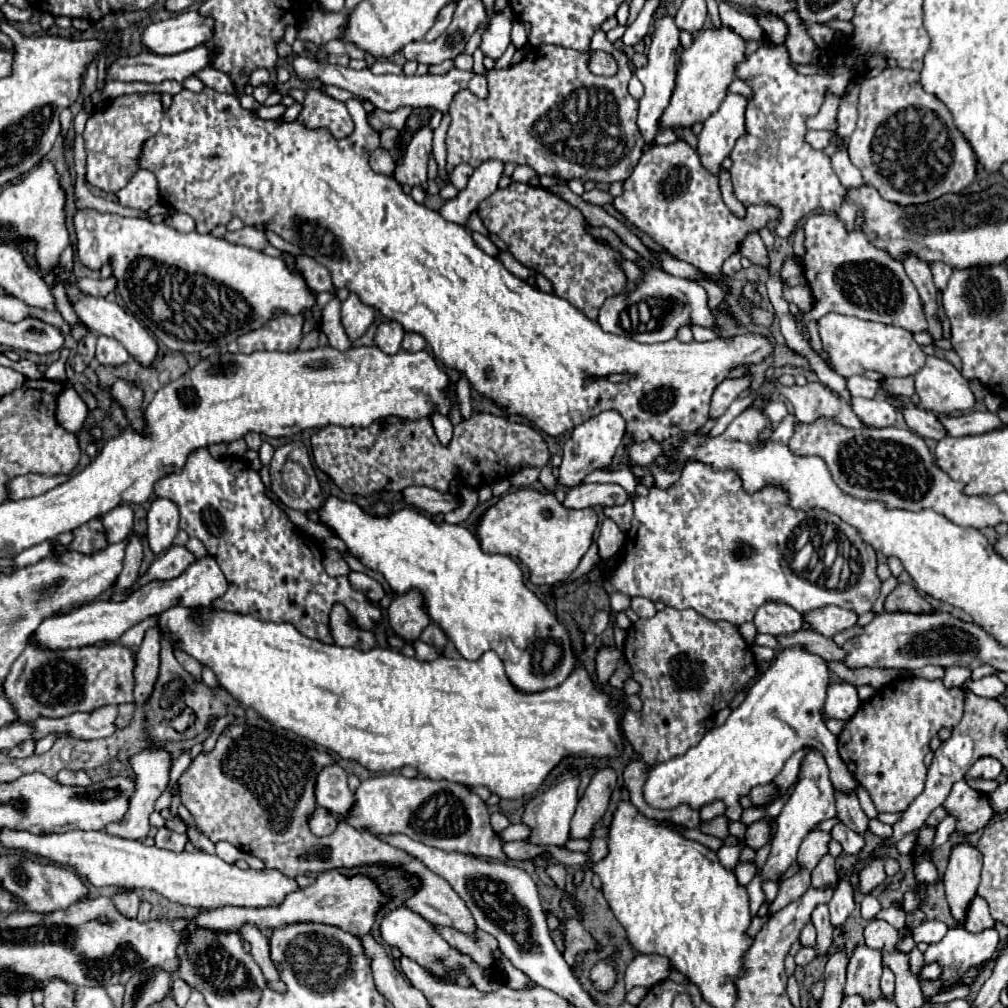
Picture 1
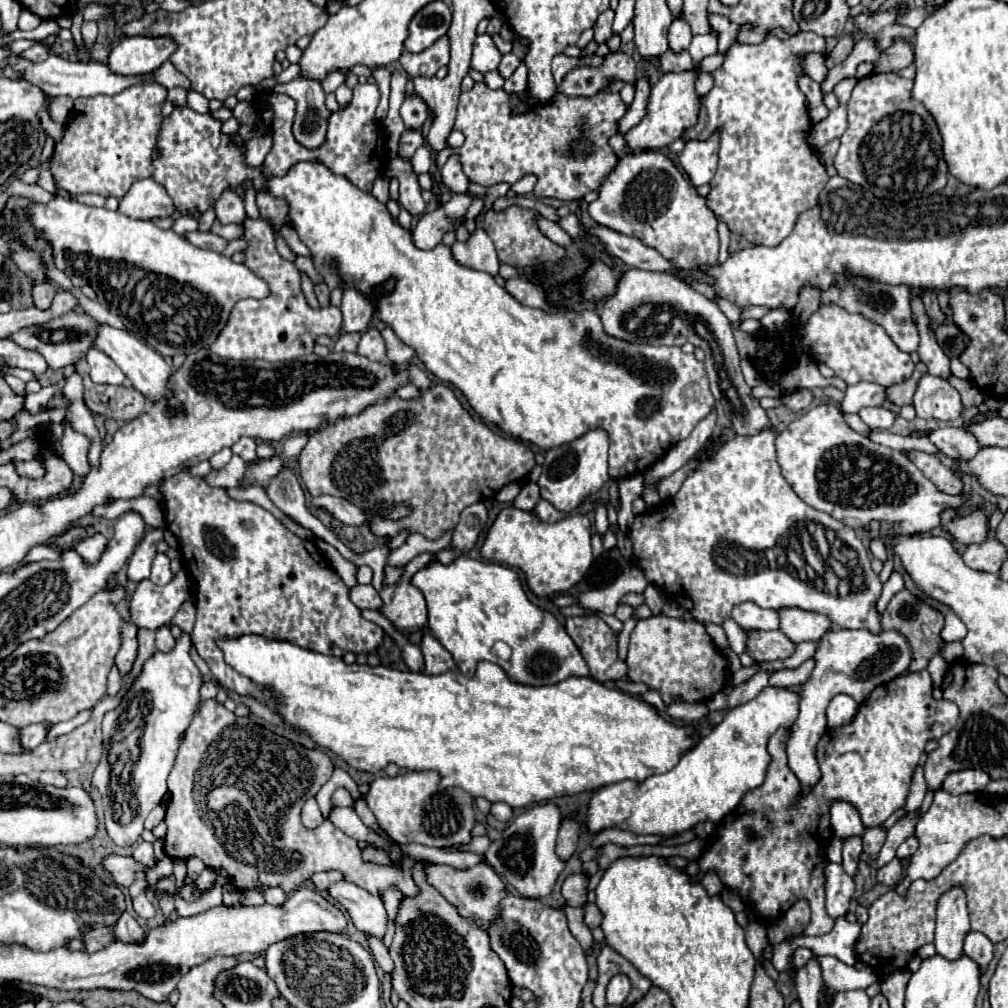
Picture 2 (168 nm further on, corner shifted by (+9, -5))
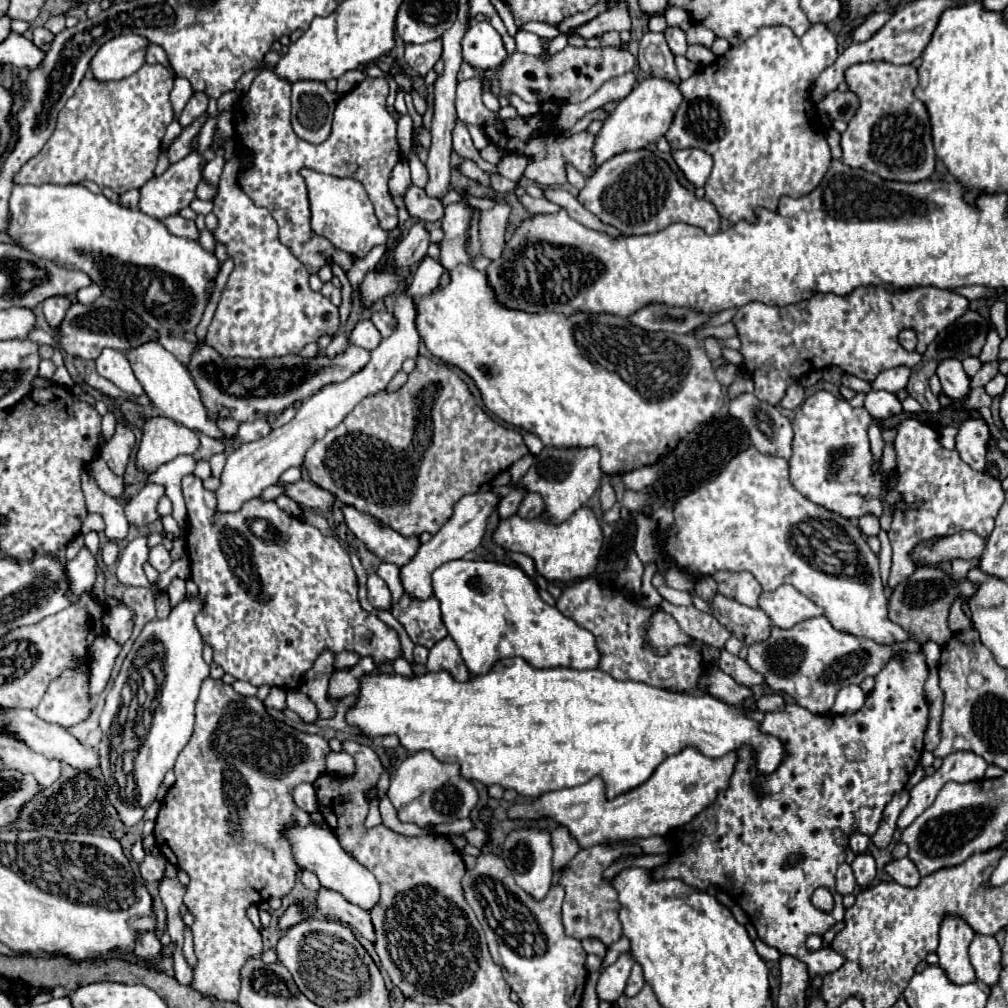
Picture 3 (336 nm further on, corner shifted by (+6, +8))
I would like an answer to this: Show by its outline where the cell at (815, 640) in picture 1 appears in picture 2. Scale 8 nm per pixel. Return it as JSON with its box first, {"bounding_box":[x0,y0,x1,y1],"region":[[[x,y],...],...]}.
{"bounding_box":[746,631,796,661],"region":[[[748,631],[746,653],[750,653],[754,661],[782,661],[796,653],[796,643],[788,641],[788,637],[784,637],[784,633],[780,631]]]}

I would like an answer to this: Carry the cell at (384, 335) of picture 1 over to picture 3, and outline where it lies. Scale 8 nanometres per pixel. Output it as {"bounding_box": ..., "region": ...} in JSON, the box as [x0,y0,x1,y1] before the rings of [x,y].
{"bounding_box":[349,320,381,350],"region":[[[361,320],[361,322],[357,322],[357,326],[351,330],[349,340],[351,340],[351,344],[355,344],[355,346],[361,346],[361,348],[365,348],[365,350],[373,350],[373,348],[377,348],[379,342],[381,342],[381,334],[379,334],[379,330],[371,324],[371,320]]]}

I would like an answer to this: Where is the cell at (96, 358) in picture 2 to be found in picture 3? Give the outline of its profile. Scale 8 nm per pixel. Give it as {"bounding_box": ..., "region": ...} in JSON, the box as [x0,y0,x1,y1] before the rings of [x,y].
{"bounding_box":[95,348,143,396],"region":[[[105,348],[95,362],[97,362],[97,372],[103,378],[111,380],[117,388],[121,388],[123,392],[133,394],[133,396],[143,394],[143,388],[137,382],[135,374],[131,370],[131,364],[123,352],[113,350],[113,348]]]}

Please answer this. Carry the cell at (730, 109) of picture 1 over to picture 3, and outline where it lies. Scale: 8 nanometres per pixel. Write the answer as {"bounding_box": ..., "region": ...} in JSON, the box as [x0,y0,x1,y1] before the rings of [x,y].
{"bounding_box":[673,148,713,186],"region":[[[689,148],[689,150],[677,150],[673,152],[673,160],[677,162],[679,170],[685,174],[685,178],[695,186],[703,186],[707,176],[711,174],[713,168],[713,160],[709,154],[705,154],[703,150],[697,148]]]}

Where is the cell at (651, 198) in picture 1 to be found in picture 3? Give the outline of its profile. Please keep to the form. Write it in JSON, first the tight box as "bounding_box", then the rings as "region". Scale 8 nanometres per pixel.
{"bounding_box":[577,150,719,234],"region":[[[651,150],[623,152],[607,160],[593,176],[587,178],[577,200],[593,212],[603,224],[617,228],[621,234],[653,234],[667,228],[673,222],[685,222],[703,228],[707,234],[719,232],[719,214],[707,200],[695,198],[693,192],[683,188],[665,160]]]}

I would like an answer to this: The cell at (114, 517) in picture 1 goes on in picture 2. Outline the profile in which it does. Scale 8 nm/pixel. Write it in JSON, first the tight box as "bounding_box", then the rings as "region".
{"bounding_box":[76,533,108,563],"region":[[[94,533],[92,537],[80,541],[80,543],[76,545],[76,551],[78,551],[88,563],[96,563],[96,561],[100,559],[100,555],[104,553],[106,543],[108,543],[108,539],[106,539],[102,533]]]}

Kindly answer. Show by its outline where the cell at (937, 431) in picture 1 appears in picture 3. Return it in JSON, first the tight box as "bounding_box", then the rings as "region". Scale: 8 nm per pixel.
{"bounding_box":[957,418,989,472],"region":[[[983,418],[967,420],[959,426],[957,434],[957,452],[965,464],[977,472],[985,470],[985,444],[989,442],[989,428]]]}

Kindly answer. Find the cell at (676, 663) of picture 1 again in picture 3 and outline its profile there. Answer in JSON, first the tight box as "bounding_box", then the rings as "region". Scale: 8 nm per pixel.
{"bounding_box":[647,612,691,654],"region":[[[657,612],[651,618],[651,628],[647,632],[647,644],[657,652],[665,654],[677,644],[689,644],[691,640],[681,632],[675,618],[667,612]]]}

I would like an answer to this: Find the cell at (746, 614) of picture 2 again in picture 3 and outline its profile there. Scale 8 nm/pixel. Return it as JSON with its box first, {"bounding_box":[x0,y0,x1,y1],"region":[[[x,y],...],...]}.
{"bounding_box":[713,572,761,608],"region":[[[715,572],[713,580],[717,582],[717,590],[727,598],[733,598],[745,606],[755,608],[761,586],[749,572]]]}

